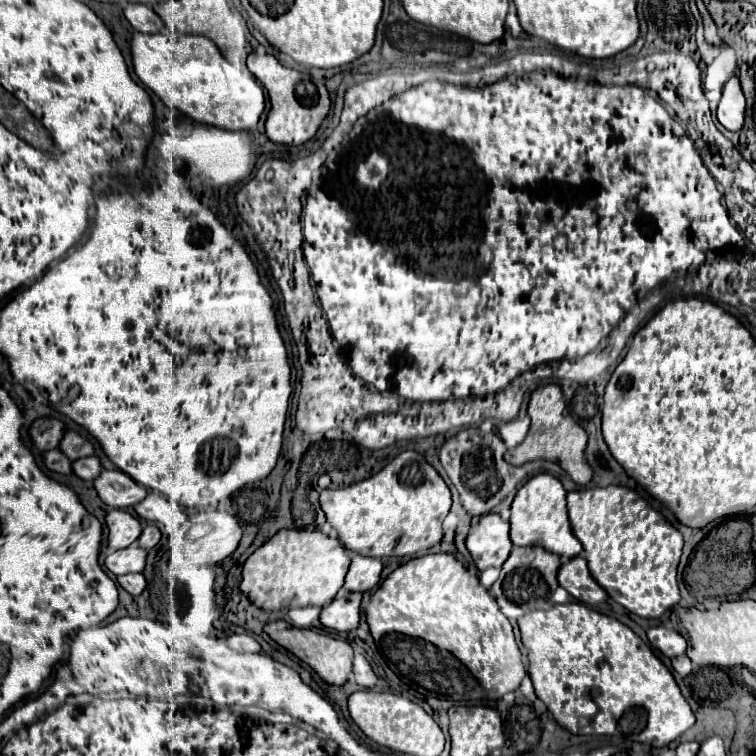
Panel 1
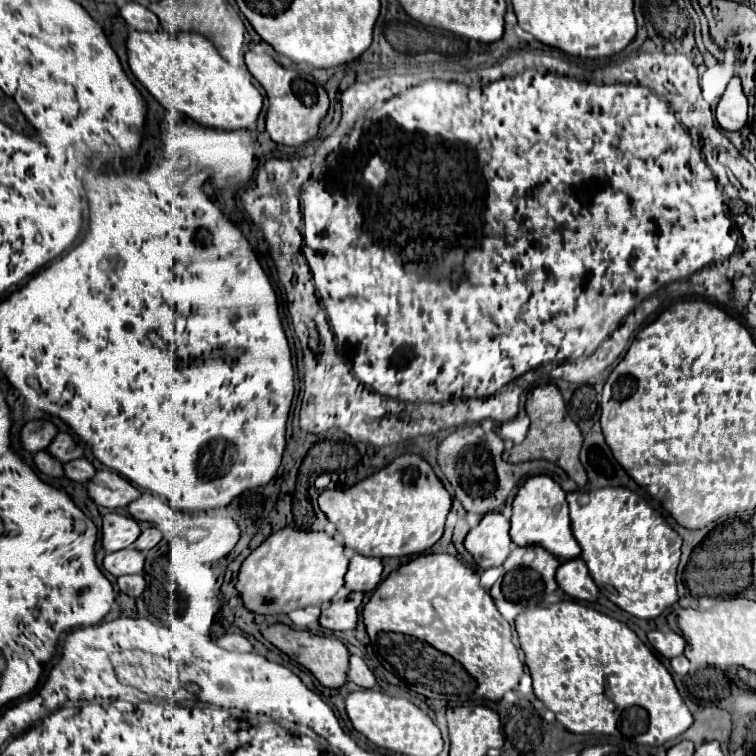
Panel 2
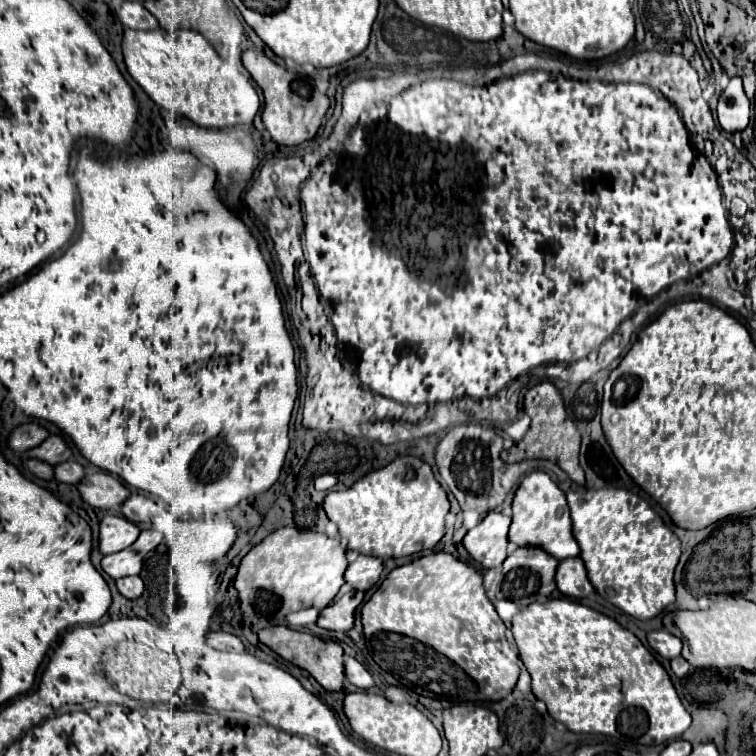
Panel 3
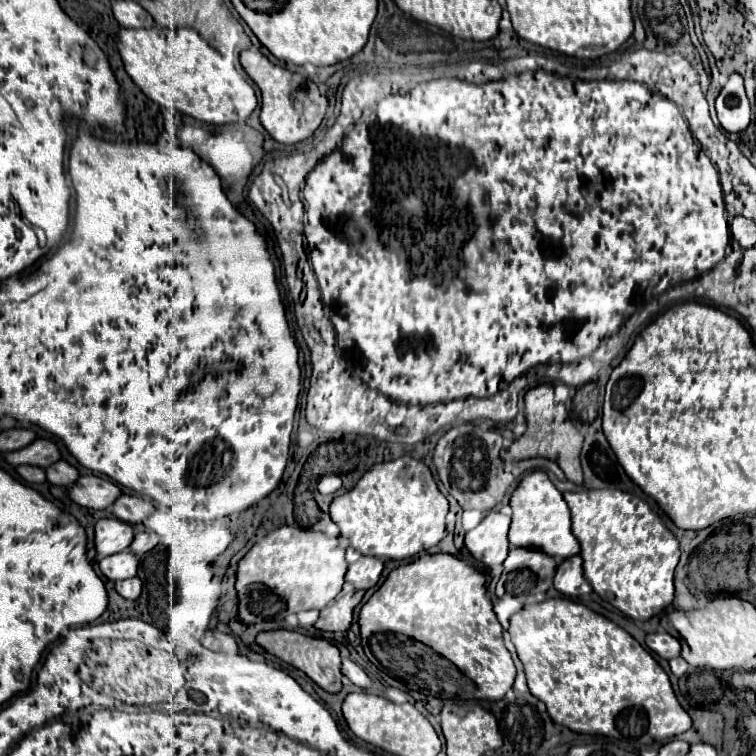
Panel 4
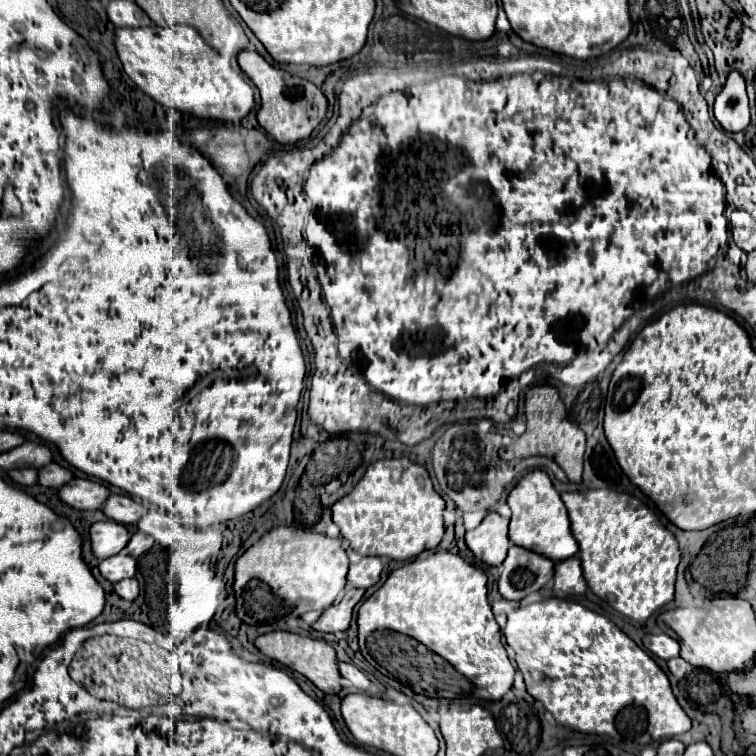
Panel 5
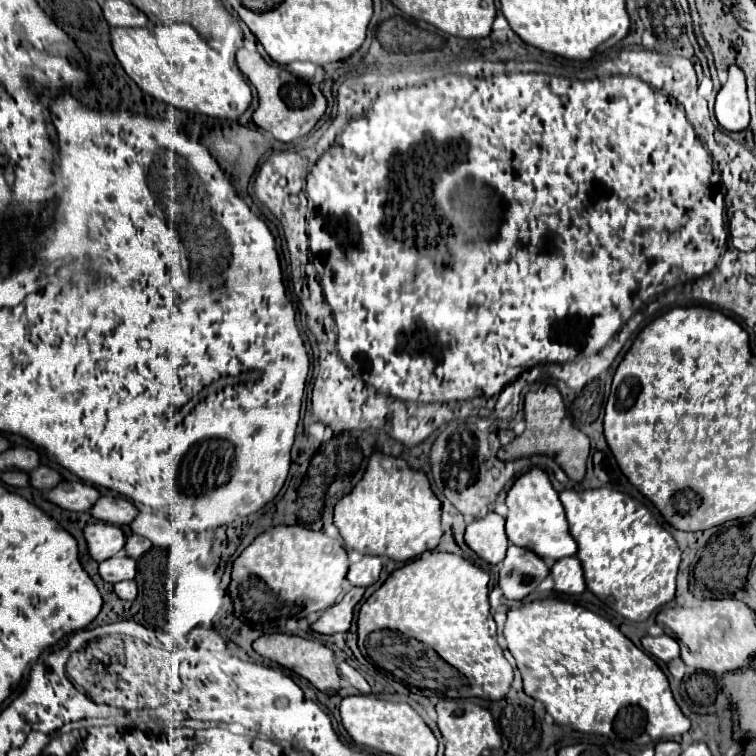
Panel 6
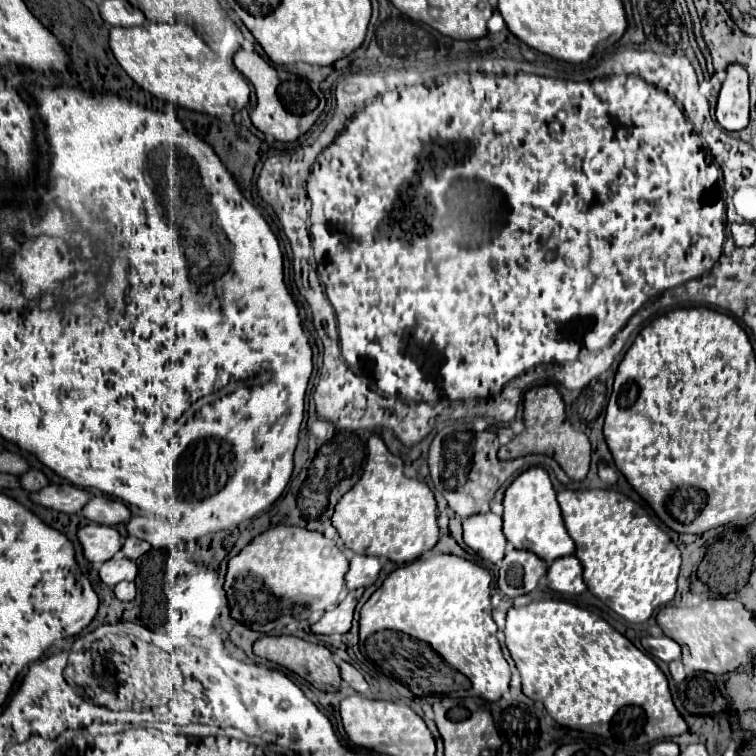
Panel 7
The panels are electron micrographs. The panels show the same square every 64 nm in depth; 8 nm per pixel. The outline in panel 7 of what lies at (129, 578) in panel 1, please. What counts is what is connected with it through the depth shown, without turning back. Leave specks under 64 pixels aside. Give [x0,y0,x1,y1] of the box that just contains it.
[114,582,136,600]

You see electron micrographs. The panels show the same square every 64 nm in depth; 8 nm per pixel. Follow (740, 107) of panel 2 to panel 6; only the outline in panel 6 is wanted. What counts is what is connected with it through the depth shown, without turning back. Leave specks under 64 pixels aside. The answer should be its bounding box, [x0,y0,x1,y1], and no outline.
[714,66,750,130]

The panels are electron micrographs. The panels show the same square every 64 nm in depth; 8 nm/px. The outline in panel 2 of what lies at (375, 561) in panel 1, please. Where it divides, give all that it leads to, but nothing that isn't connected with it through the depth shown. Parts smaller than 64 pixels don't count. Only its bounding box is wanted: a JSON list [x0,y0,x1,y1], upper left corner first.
[346,554,382,592]

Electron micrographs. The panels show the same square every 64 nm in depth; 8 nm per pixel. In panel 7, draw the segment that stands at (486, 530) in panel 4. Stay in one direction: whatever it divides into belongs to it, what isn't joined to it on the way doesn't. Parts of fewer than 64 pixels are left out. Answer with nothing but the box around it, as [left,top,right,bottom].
[464,512,506,562]

